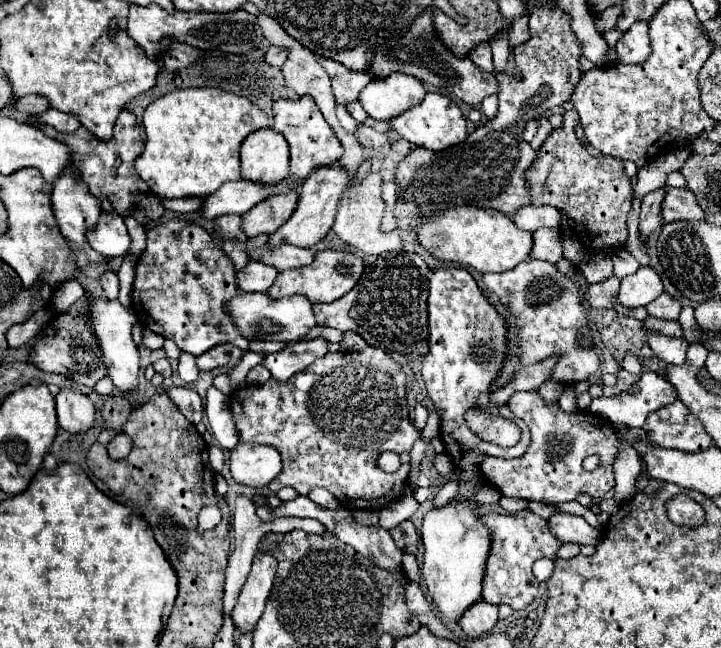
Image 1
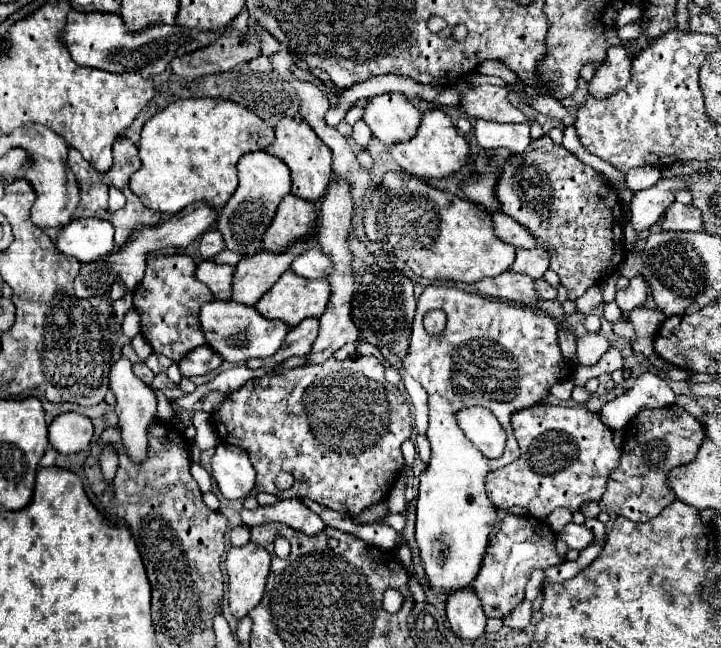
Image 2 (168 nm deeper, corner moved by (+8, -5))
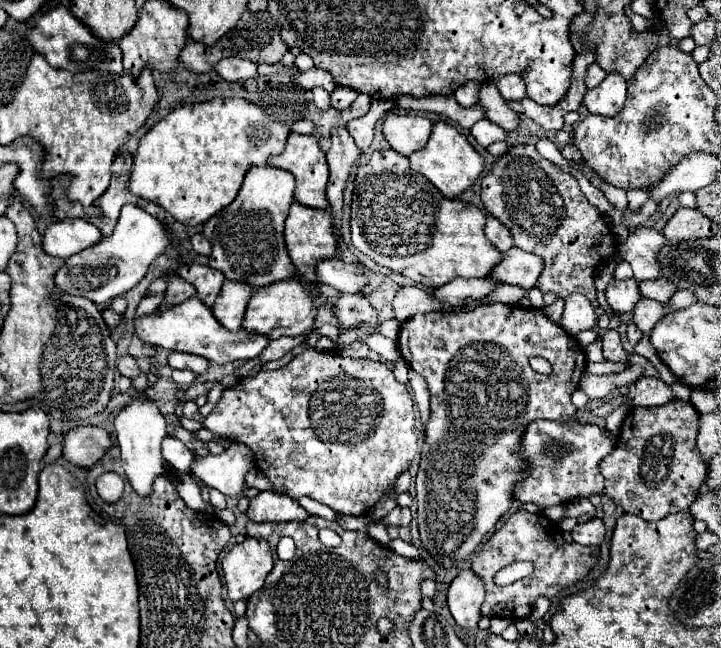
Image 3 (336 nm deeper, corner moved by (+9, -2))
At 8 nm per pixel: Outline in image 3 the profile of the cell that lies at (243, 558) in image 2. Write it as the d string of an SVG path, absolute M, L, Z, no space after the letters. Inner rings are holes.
M245 538L241 544L235 544L223 556L221 568L223 568L223 576L225 576L225 586L227 586L229 598L233 602L237 602L241 598L249 598L253 592L257 592L265 584L265 578L273 568L271 548L269 548L267 540L263 540L263 538Z

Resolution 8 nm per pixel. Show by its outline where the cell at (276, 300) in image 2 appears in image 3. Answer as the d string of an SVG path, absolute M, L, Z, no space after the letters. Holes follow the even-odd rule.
M281 280L265 288L259 288L251 296L243 316L243 328L251 334L269 336L271 340L281 336L301 336L313 328L315 314L317 314L315 300L311 298L307 286L303 286L299 280Z

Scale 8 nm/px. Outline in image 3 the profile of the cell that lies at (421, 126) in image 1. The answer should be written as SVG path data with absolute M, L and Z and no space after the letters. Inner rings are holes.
M435 122L431 138L427 146L413 156L409 156L411 168L419 174L423 174L445 198L457 198L467 188L473 186L473 182L483 172L483 158L473 150L473 146L467 142L467 138L451 124L447 122Z

